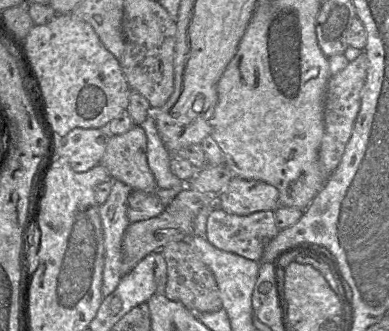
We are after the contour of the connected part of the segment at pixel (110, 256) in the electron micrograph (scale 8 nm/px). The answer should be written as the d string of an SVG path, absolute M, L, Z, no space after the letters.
M115 181L106 202L99 207L104 235L104 267L101 293L103 298L111 294L124 275L121 274L123 235L130 222L127 218L127 197L132 189L121 181Z

